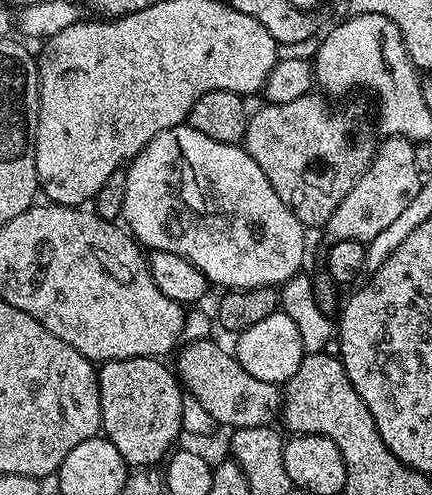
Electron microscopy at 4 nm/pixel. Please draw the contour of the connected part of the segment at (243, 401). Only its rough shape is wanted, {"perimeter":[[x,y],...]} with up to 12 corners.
{"perimeter":[[214,339],[177,354],[177,376],[219,426],[270,425],[283,390]]}

